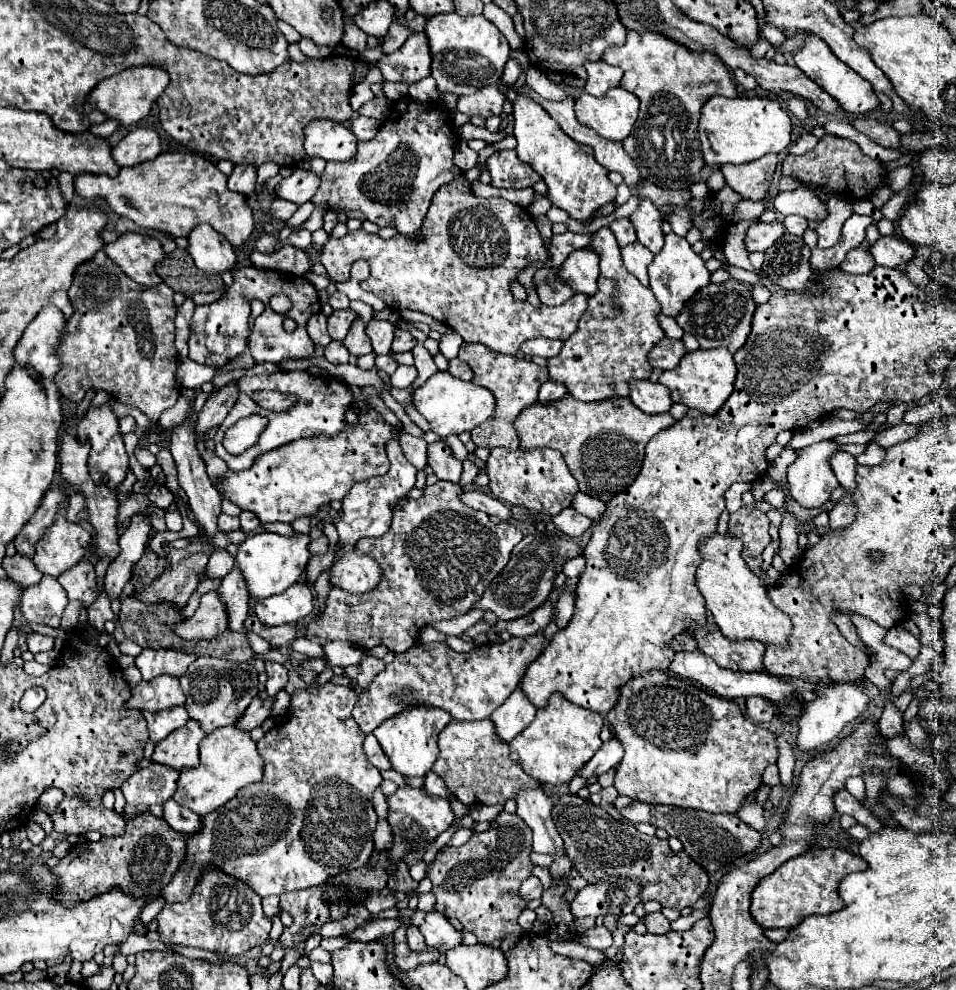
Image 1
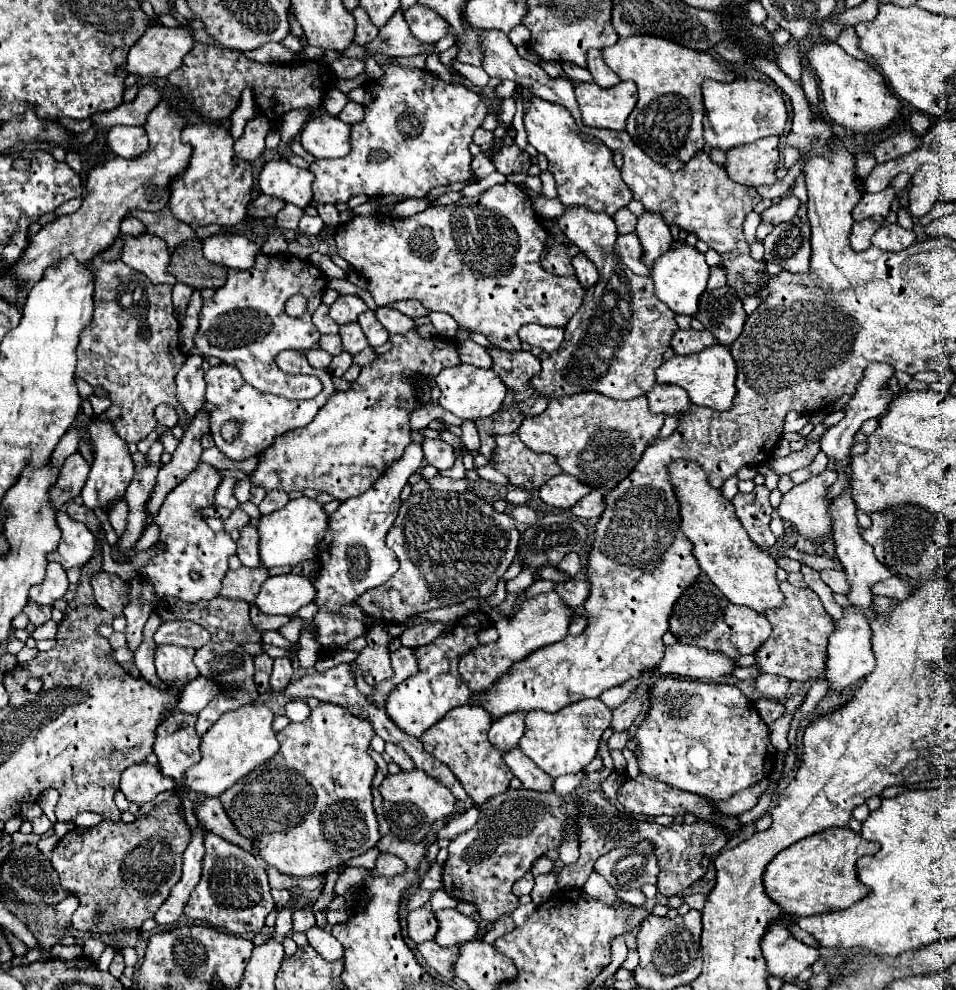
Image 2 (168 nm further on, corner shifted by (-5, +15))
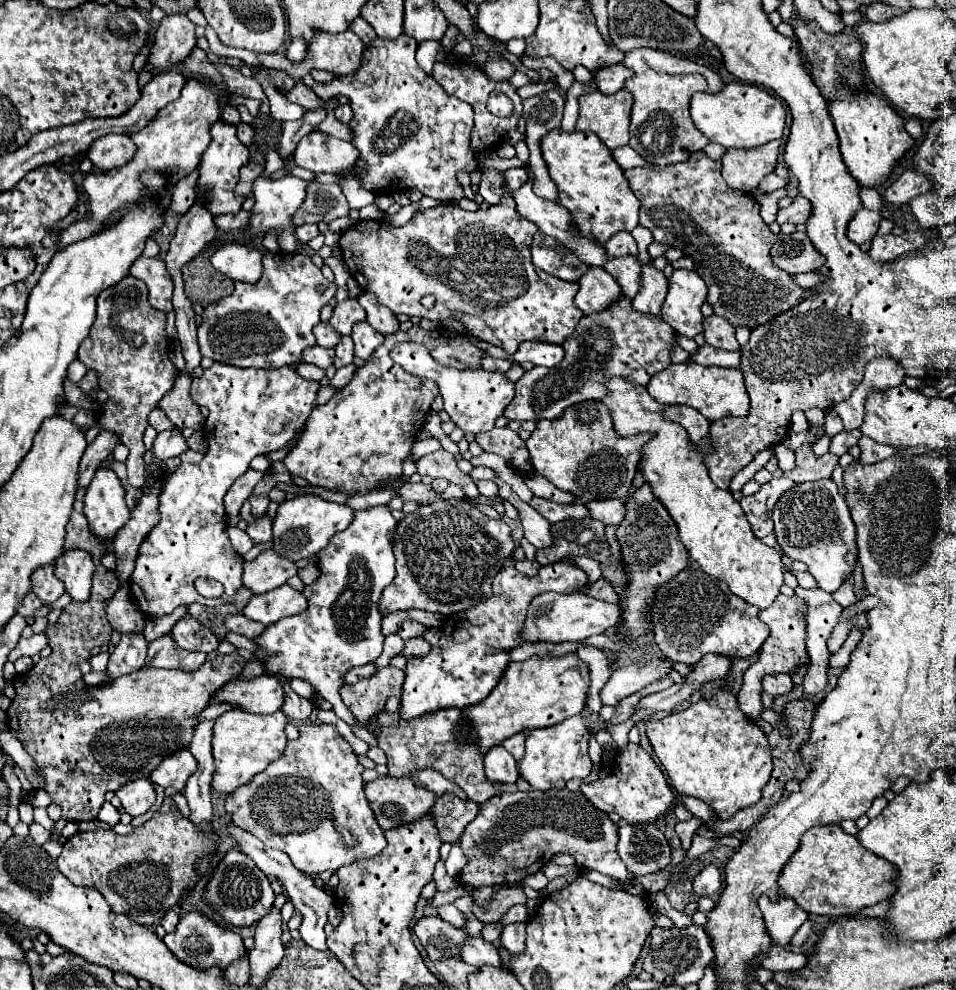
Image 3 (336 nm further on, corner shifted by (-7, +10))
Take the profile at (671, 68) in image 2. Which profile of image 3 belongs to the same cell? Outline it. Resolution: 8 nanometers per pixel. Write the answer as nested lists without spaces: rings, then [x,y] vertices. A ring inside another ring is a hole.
[[[633,49],[633,53],[625,53],[623,63],[635,71],[635,75],[625,81],[625,89],[633,95],[629,147],[653,165],[675,165],[691,153],[703,151],[709,141],[705,141],[705,137],[693,129],[693,121],[689,121],[689,97],[697,91],[719,91],[723,87],[721,77],[707,67],[657,49]]]

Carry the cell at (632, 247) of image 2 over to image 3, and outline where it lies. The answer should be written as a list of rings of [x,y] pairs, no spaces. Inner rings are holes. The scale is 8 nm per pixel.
[[[617,257],[615,261],[607,261],[603,269],[619,281],[623,287],[623,295],[633,299],[641,289],[641,267],[637,257]]]

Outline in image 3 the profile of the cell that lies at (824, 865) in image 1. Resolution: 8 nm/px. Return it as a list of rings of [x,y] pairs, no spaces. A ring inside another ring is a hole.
[[[823,825],[813,827],[803,835],[801,847],[779,877],[779,893],[795,899],[807,913],[827,917],[857,915],[861,909],[893,897],[897,891],[897,885],[893,883],[897,875],[897,867],[875,853],[869,853],[855,835],[845,833],[839,825]]]

